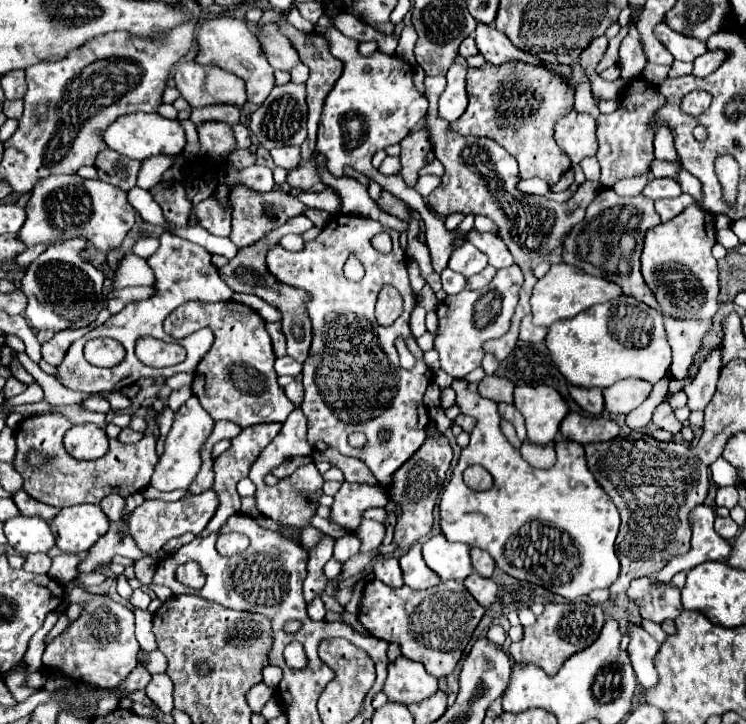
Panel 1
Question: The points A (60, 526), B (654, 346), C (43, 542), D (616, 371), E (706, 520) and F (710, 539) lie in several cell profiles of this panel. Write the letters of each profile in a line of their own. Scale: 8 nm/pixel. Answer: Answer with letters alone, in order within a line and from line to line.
A
B D
C
E F

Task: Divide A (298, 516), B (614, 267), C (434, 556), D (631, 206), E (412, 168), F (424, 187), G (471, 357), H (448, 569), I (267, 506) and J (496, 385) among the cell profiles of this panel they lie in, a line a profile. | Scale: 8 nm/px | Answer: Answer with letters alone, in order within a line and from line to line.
A I
B D
C H
E
F
G
J

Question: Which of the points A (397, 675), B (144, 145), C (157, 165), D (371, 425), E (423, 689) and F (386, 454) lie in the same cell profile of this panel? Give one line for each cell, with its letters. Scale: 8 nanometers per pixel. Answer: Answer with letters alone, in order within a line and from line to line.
A E
B
C
D F

